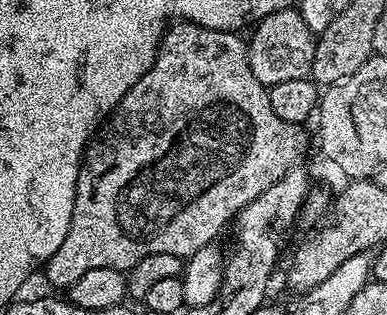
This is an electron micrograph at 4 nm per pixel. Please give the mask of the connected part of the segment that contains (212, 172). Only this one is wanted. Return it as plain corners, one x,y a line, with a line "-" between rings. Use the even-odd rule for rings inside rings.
174,21
167,26
166,34
162,36
162,42
158,45
156,61
152,61
152,69
148,69
148,73
144,73
144,77
140,77
140,81
136,81
136,85
132,85
128,93
124,93
117,108
90,140
86,154
82,157
82,167
78,170
76,181
76,201
72,205
72,225
68,225
68,237
64,237
60,249
52,253
44,268
46,279
52,286
67,289
88,270
100,266
127,272
136,265
136,261
152,257
152,253
174,254
185,261
200,249
211,246
215,242
214,238
225,227
227,230
231,226
238,212
243,211
252,201
256,201
260,193
276,185
280,177
290,174
299,166
298,158
306,151
306,135
302,132
303,128
296,123
280,121
280,117
272,113
269,90
266,84
256,81
248,65
247,46
247,40
233,31
217,31
185,21

